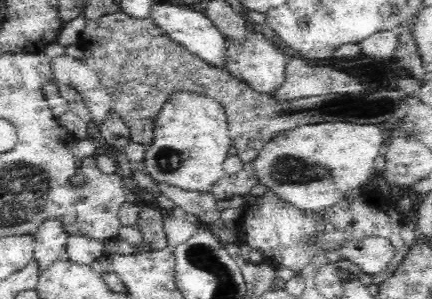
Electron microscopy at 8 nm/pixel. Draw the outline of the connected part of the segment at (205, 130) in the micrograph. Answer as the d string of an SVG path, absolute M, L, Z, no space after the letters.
M180 93L161 110L161 115L156 125L155 141L146 148L144 172L157 181L207 192L212 182L226 174L223 164L230 141L223 111L212 99Z

